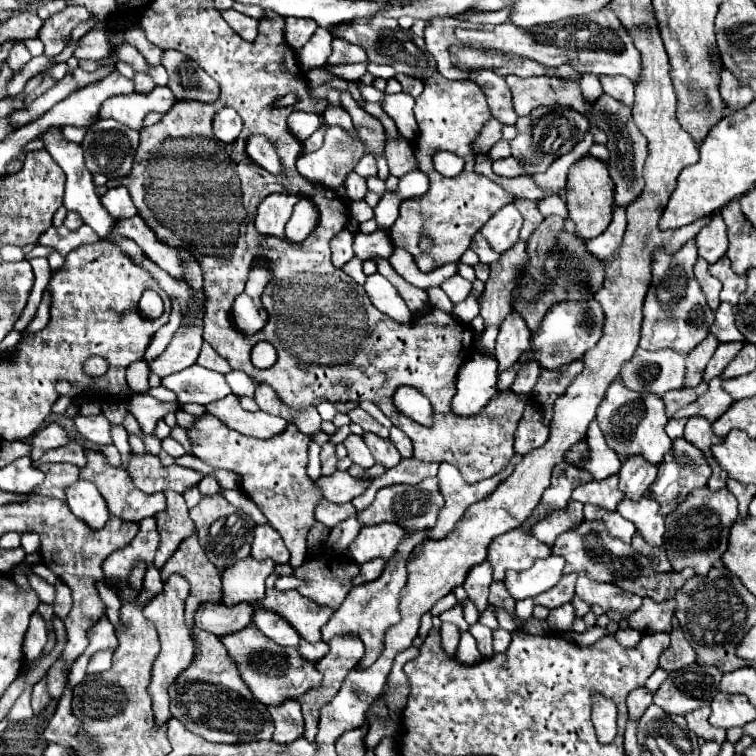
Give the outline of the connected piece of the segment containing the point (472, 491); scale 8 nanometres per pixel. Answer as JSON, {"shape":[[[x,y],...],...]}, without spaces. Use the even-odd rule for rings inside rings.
{"shape":[[[515,454],[501,473],[473,485],[465,483],[457,467],[453,467],[451,463],[441,463],[437,479],[439,479],[439,489],[445,497],[445,505],[439,513],[437,525],[429,531],[429,539],[445,539],[445,535],[449,535],[449,531],[453,531],[453,527],[457,525],[457,519],[461,519],[461,515],[467,511],[467,507],[489,497],[497,489],[497,485],[513,473],[513,469],[522,458],[523,456]]]}

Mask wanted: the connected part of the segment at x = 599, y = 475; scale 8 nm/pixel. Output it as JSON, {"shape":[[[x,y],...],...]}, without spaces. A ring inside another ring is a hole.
{"shape":[[[593,421],[589,425],[587,437],[587,455],[585,459],[581,459],[581,463],[577,467],[581,467],[583,471],[589,471],[593,475],[593,479],[605,479],[609,475],[615,475],[621,467],[621,461],[617,457],[617,453],[605,443],[605,435],[601,433],[601,427],[597,421]]]}

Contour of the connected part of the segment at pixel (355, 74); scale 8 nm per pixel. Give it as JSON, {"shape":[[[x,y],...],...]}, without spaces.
{"shape":[[[368,61],[356,64],[343,65],[325,65],[327,71],[331,71],[335,77],[339,79],[347,79],[347,81],[359,81],[361,77],[367,72]]]}

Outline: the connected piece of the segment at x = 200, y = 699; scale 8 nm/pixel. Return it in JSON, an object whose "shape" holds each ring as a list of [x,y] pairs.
{"shape":[[[191,627],[191,639],[195,645],[193,663],[181,671],[177,683],[169,689],[171,715],[181,719],[181,723],[185,723],[185,727],[189,727],[195,735],[203,735],[203,739],[215,743],[249,743],[271,739],[273,723],[267,719],[265,705],[255,699],[251,701],[247,685],[237,675],[237,667],[227,657],[219,637]]]}

